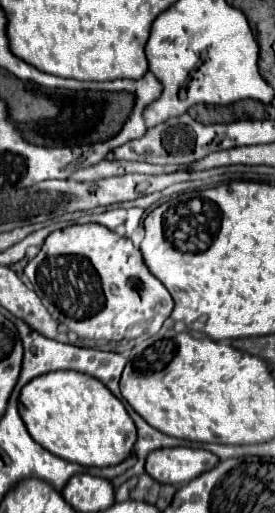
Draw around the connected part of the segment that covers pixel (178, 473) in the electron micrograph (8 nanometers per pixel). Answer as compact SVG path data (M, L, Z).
M163 448L153 450L147 456L145 470L157 482L177 484L189 482L199 474L213 470L217 462L219 458L215 458L215 454L201 448Z

